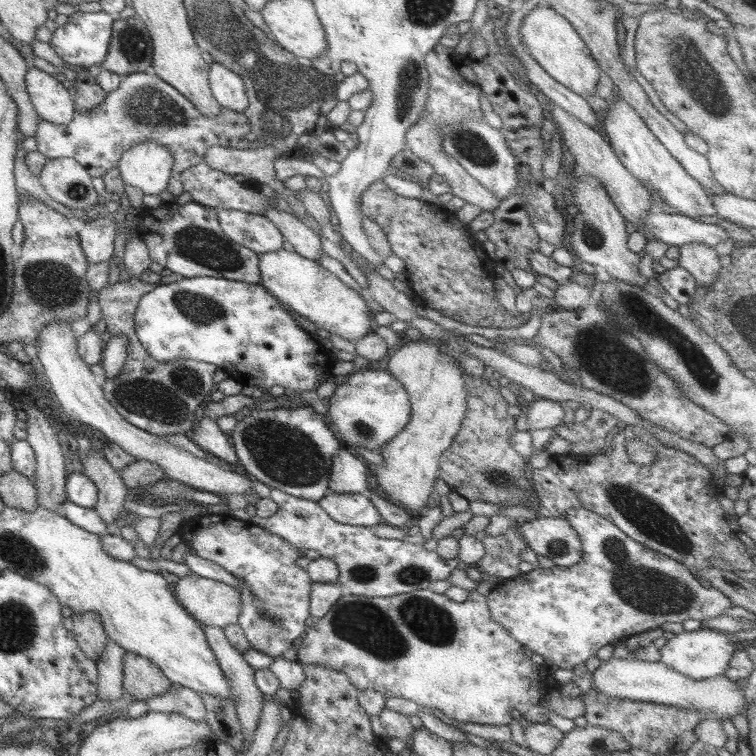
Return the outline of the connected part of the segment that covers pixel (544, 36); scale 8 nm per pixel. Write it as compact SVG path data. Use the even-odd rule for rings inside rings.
M544 3L534 6L522 20L520 36L530 50L531 58L554 80L584 98L594 95L601 75L600 67L590 55L580 34L574 30L574 26L558 12Z

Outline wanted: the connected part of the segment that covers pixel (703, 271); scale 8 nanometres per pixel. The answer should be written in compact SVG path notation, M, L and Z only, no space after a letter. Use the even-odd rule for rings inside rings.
M684 244L677 259L680 268L690 272L697 285L712 284L721 268L719 254L706 244Z

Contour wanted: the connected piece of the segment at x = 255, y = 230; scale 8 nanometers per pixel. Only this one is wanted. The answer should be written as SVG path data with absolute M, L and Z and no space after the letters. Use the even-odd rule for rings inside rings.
M217 209L217 219L226 237L258 256L282 249L284 237L264 215L240 210Z

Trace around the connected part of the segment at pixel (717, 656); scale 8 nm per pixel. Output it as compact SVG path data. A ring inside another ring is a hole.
M710 629L684 631L667 640L660 649L660 662L683 676L692 680L708 680L716 676L723 676L730 666L730 659L734 658L736 646L731 636Z

